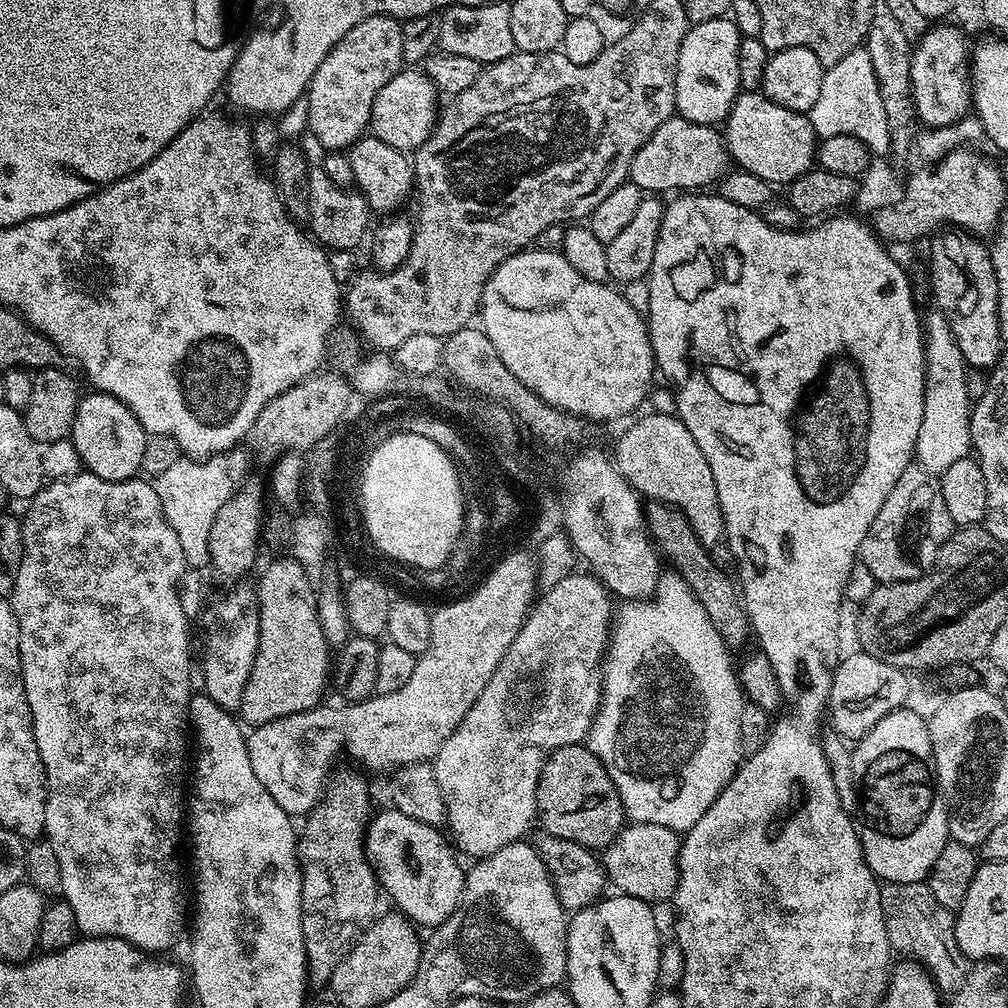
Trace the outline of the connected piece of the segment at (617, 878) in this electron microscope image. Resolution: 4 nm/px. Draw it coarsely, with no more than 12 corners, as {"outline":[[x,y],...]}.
{"outline":[[629,823],[602,852],[625,896],[671,901],[681,837]]}

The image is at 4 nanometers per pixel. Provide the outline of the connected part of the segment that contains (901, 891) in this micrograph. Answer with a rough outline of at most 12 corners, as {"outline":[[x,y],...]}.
{"outline":[[927,882],[885,883],[893,953],[923,963],[941,993],[962,986],[953,909]]}

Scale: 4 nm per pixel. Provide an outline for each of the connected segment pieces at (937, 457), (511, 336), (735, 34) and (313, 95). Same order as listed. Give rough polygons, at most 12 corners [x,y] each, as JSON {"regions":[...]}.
{"regions":[[[923,315],[915,463],[939,477],[973,451],[969,373],[950,322]],[[532,246],[478,320],[506,370],[616,420],[658,372],[623,291]],[[730,18],[693,24],[676,67],[676,112],[728,119],[742,37]],[[368,16],[308,84],[324,150],[369,131],[378,90],[402,71],[401,21]]]}

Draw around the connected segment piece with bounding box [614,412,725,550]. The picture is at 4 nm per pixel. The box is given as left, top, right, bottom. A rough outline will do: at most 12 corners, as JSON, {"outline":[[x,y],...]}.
{"outline":[[679,416],[621,434],[616,469],[641,497],[725,539],[718,486]]}

